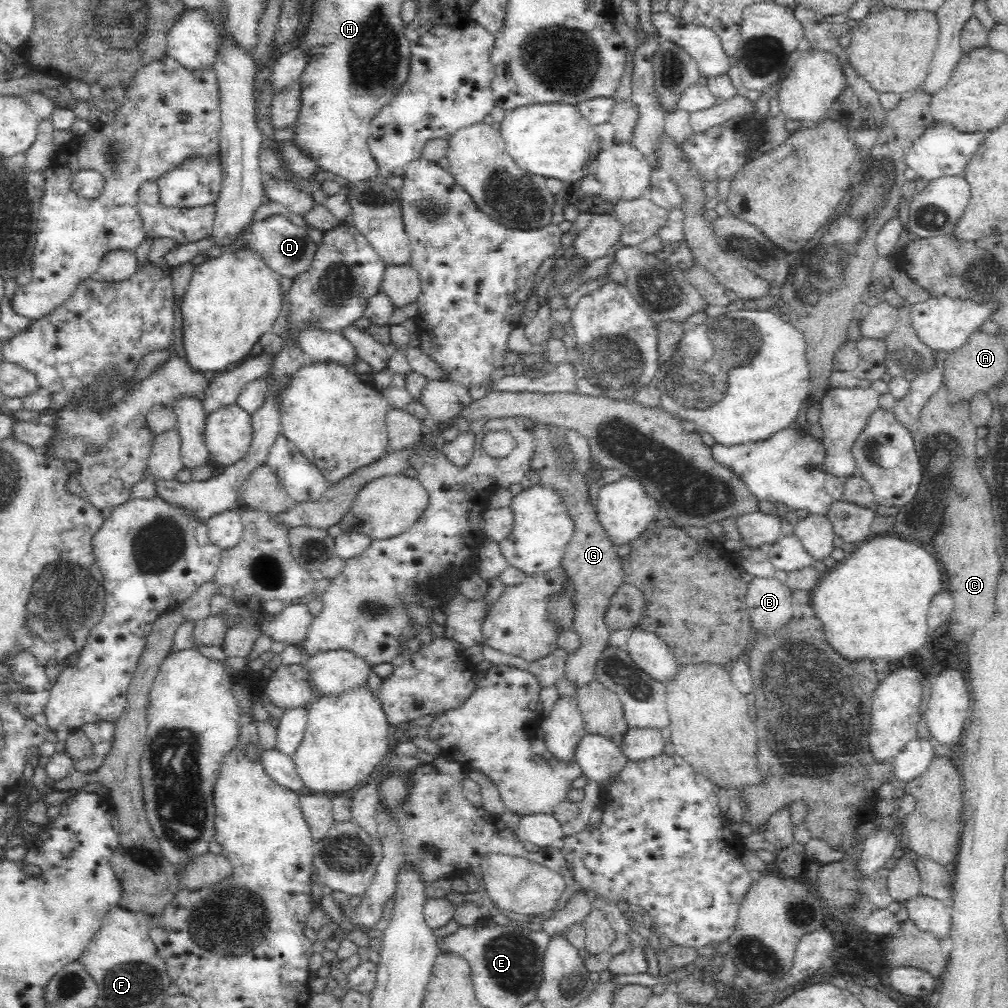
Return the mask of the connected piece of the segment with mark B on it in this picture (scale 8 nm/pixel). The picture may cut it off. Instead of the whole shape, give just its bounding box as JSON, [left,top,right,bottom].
[745,577,793,630]

